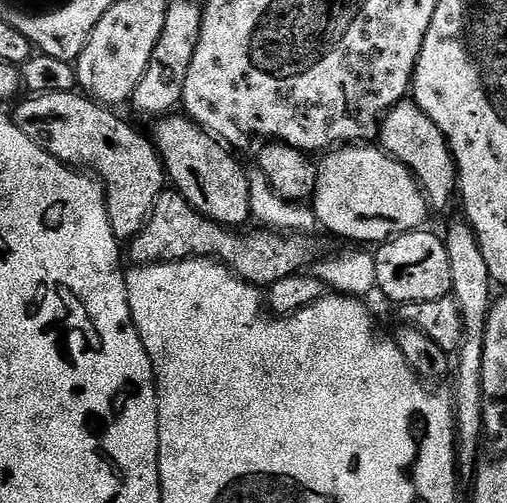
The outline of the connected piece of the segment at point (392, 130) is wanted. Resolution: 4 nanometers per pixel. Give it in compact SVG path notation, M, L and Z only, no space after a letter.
M412 99L395 105L382 121L380 148L413 173L431 210L446 209L453 197L455 200L458 170L450 153L450 145L440 127L436 127L436 123L432 123L430 116Z

